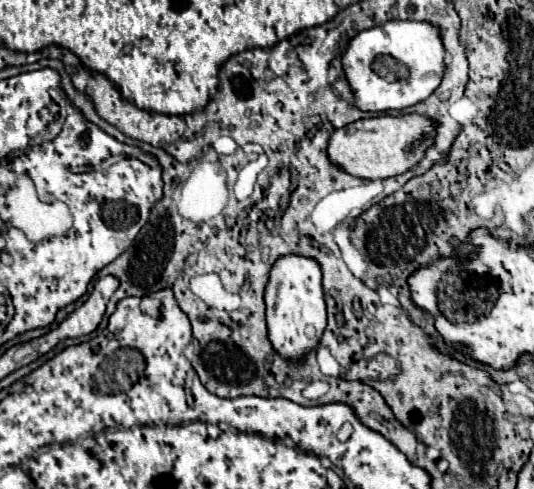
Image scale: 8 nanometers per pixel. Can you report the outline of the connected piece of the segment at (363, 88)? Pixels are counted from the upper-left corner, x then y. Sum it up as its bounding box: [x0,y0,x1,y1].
[342,20,446,110]

